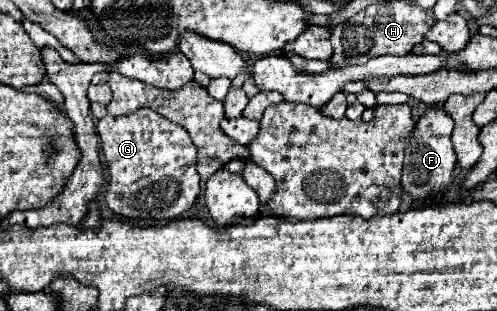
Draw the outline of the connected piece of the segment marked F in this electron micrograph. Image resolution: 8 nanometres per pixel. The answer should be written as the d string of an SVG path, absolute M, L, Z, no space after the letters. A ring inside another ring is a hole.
M430 109L420 115L416 123L416 133L406 147L404 167L402 167L402 189L414 199L426 199L436 193L442 193L452 185L452 173L456 167L456 155L450 141L454 121L446 115L444 109Z

